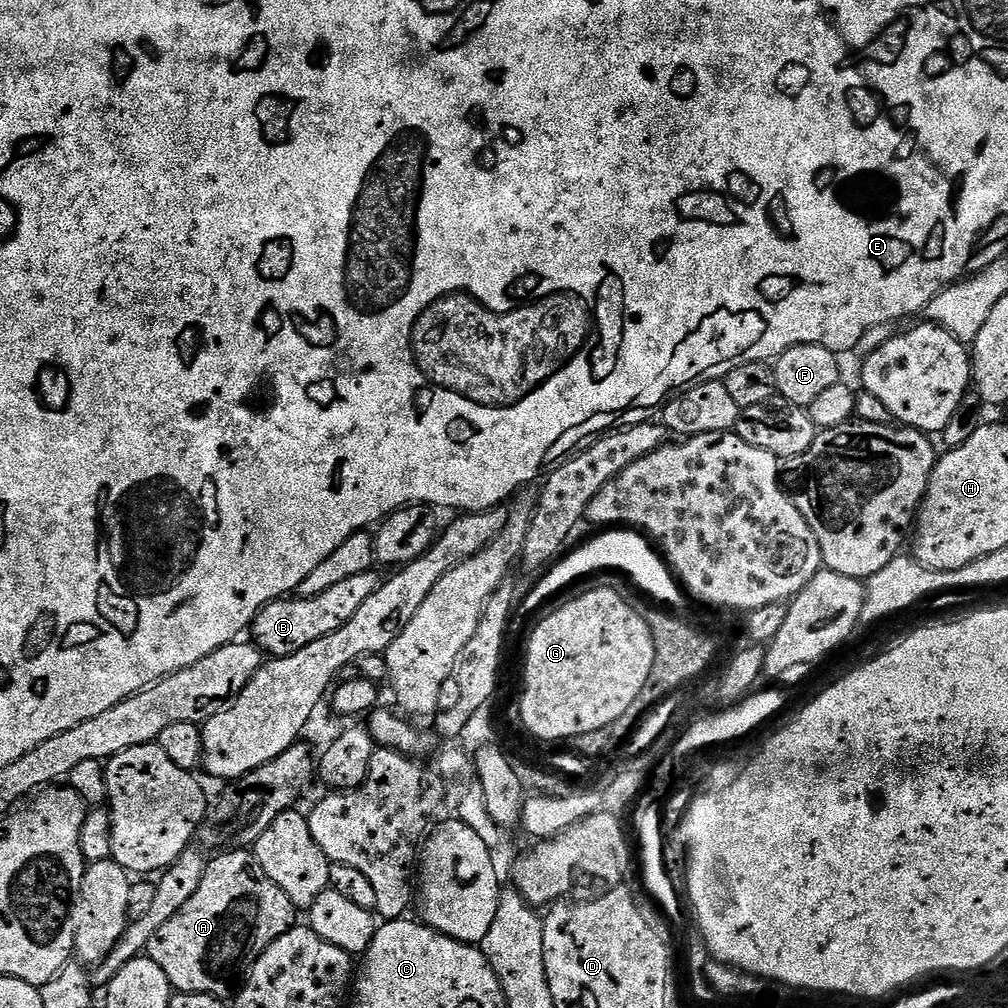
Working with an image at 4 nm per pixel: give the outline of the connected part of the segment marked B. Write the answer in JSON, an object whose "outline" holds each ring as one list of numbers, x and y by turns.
{"outline":[[373,570,354,574,350,578,345,578,343,582,330,586,330,590,314,594,314,598,297,595,295,598,271,600,252,619,251,639,261,653,272,658,298,654,298,650,310,646,310,642,318,642,318,638,326,638,326,634,342,630,342,626,346,626,346,622,354,618,354,613,362,607,362,602,366,602,366,598,370,598,370,594,374,594,374,590,380,588,382,576,379,576,378,572]]}

